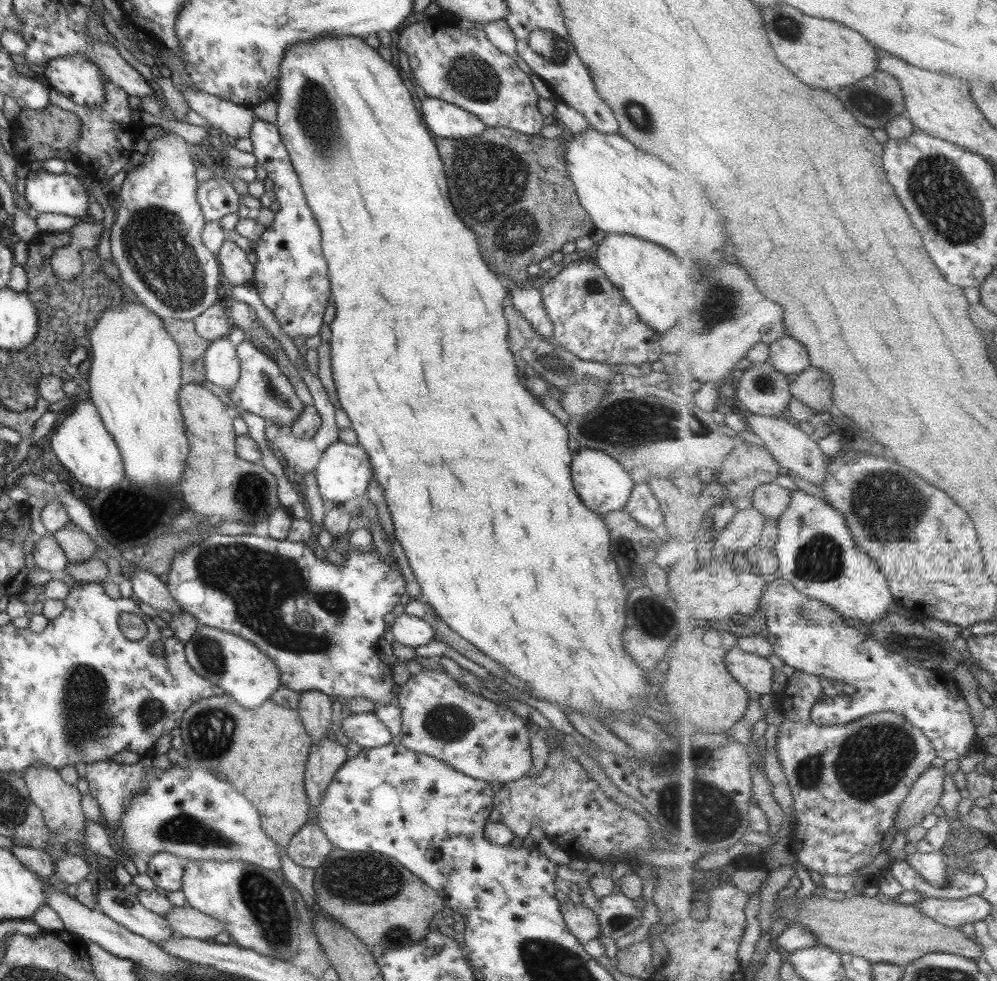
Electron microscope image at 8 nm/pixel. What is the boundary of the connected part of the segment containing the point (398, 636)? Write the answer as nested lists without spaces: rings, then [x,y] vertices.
[[[407,614],[397,616],[390,630],[395,641],[412,649],[424,646],[434,639],[434,632],[429,624]]]

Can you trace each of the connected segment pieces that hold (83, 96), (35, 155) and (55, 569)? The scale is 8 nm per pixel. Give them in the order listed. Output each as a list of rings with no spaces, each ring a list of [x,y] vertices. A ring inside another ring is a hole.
[[[84,54],[55,57],[41,68],[50,88],[62,99],[98,109],[104,101],[103,81],[98,66]]]
[[[50,104],[43,110],[22,109],[11,124],[10,142],[18,163],[27,164],[27,160],[42,161],[44,158],[59,158],[69,161],[77,156],[79,141],[79,117],[72,112],[61,110]]]
[[[52,534],[38,537],[31,550],[33,562],[37,568],[47,570],[52,575],[59,575],[63,572],[64,566],[68,563],[61,547],[56,543]]]

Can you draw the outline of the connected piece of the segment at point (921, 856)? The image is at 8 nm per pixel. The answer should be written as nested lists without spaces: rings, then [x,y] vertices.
[[[921,852],[911,853],[906,861],[918,870],[935,888],[945,889],[949,886],[949,879],[946,875],[947,863],[941,852]]]

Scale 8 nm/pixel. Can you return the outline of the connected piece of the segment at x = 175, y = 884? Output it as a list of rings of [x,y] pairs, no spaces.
[[[167,852],[152,854],[147,862],[146,874],[154,882],[155,887],[174,892],[181,888],[182,872],[177,857]]]

